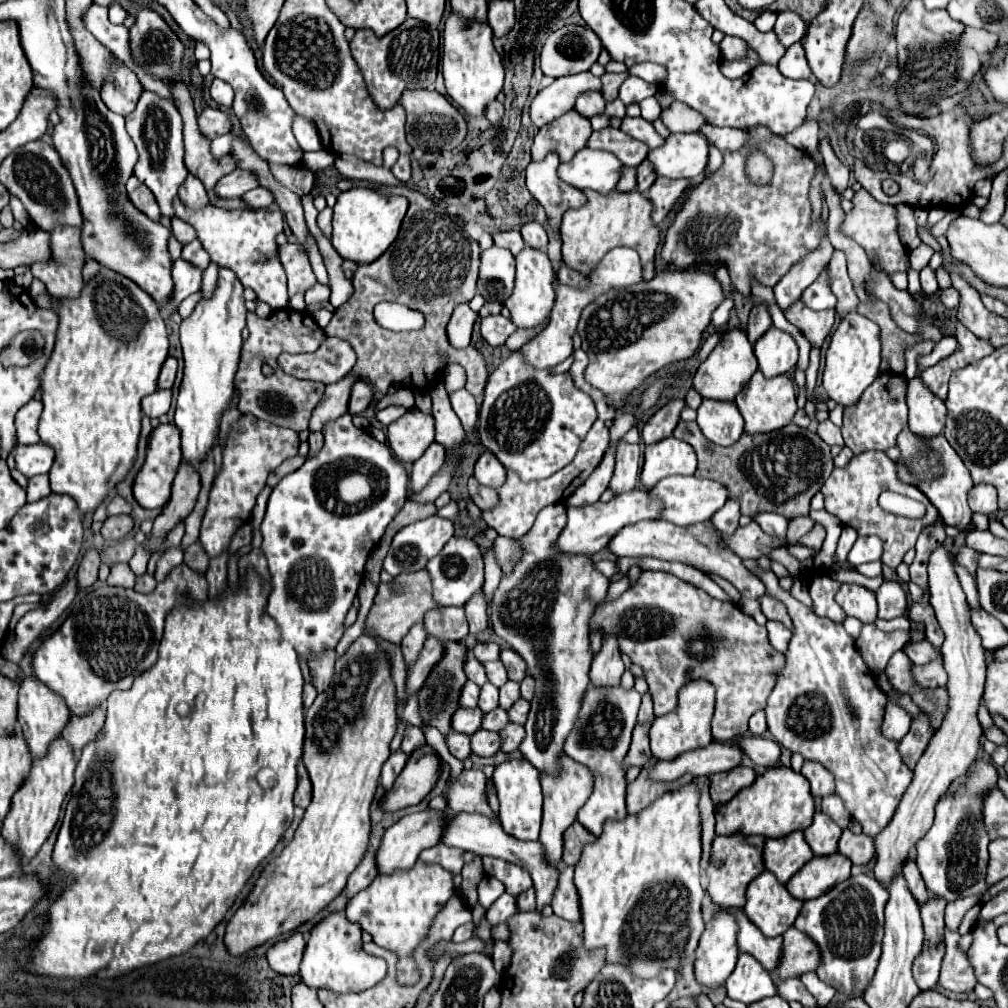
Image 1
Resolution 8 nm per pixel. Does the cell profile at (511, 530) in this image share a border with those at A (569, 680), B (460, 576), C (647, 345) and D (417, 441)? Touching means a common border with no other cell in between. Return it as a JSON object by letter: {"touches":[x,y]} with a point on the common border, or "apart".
{"A":{"touches":[537,514]},"B":"apart","C":{"touches":[594,386]},"D":"apart"}

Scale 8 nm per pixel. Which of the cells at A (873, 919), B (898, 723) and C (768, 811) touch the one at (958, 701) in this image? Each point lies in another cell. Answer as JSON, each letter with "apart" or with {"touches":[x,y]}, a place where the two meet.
{"A":{"touches":[878,880]},"B":"apart","C":"apart"}

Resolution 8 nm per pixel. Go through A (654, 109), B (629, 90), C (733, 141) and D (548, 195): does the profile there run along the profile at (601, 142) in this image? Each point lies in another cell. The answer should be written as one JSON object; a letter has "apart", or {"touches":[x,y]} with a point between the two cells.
{"A":"apart","B":"apart","C":"apart","D":"apart"}

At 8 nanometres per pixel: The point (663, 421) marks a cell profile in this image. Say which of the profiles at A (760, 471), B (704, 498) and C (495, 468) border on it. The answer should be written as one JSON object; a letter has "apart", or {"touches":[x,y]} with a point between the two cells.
{"A":{"touches":[674,427]},"B":"apart","C":"apart"}

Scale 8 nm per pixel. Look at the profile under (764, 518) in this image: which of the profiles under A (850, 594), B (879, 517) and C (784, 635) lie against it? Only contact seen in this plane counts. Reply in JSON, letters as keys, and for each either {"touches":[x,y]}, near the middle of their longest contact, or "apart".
{"A":"apart","B":"apart","C":"apart"}

